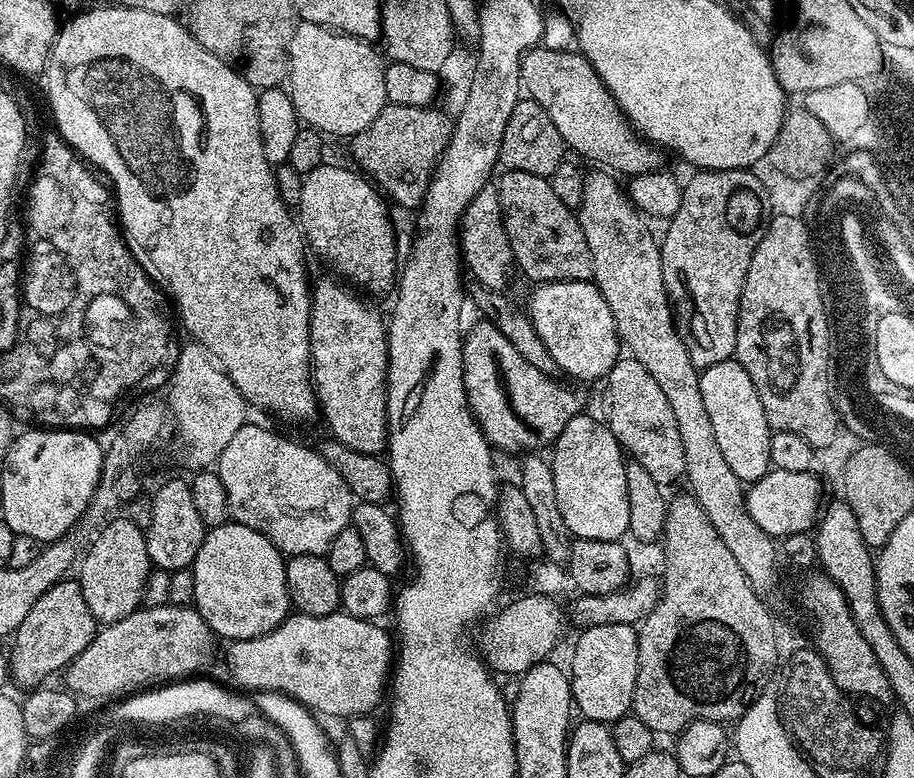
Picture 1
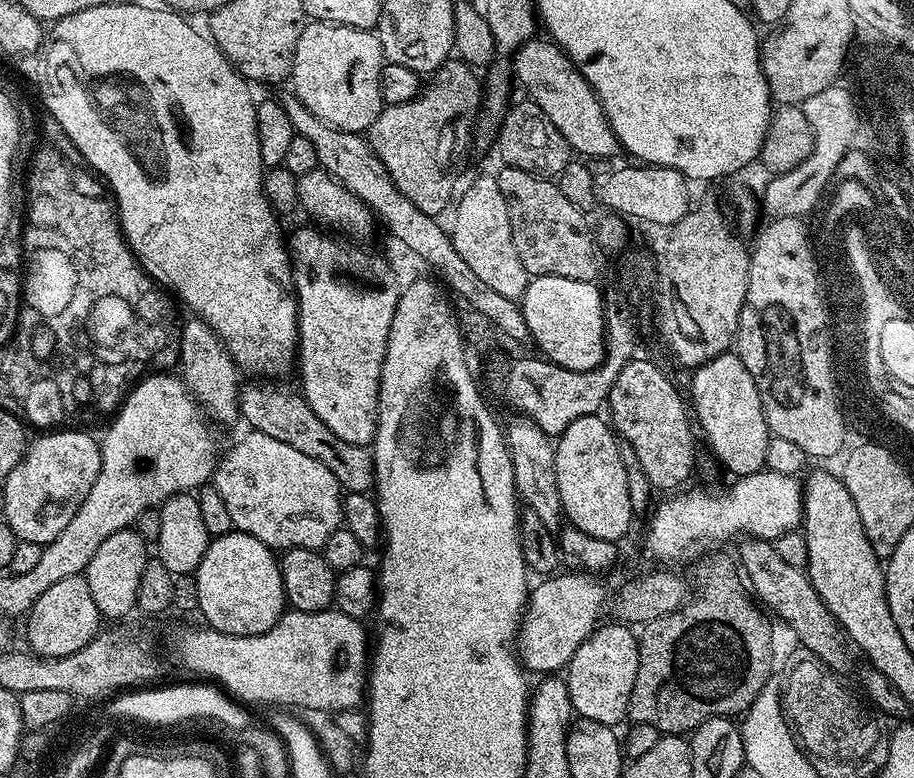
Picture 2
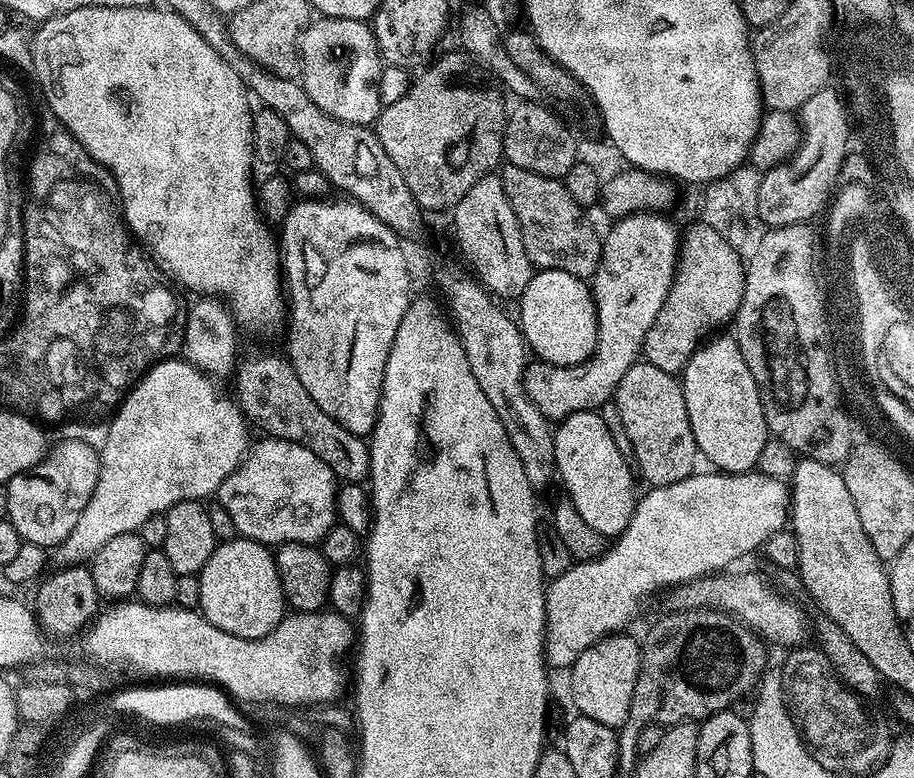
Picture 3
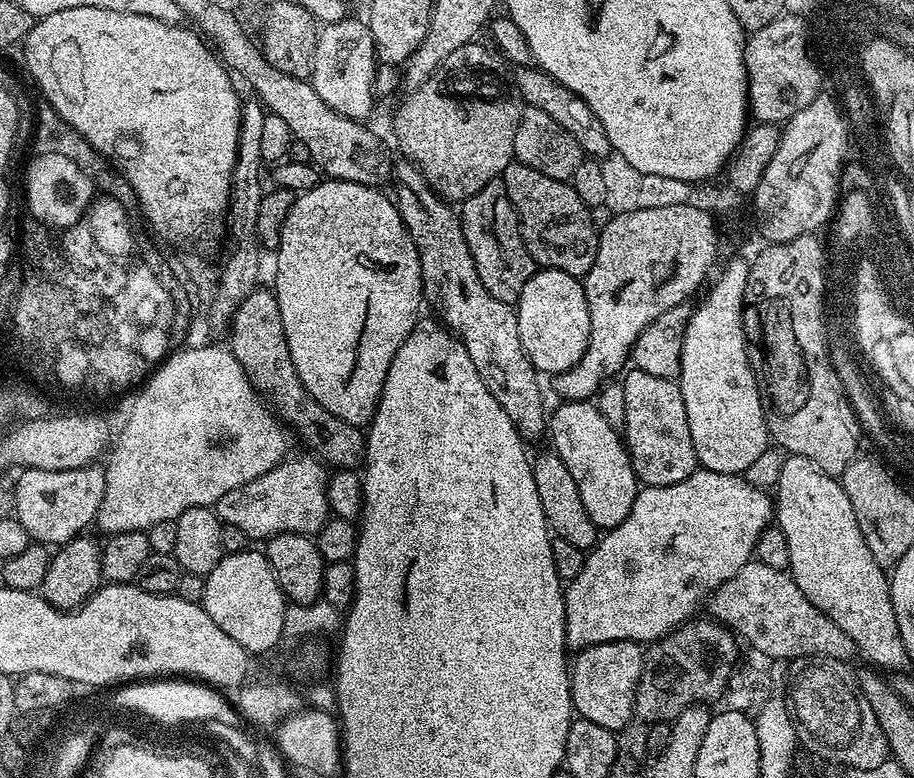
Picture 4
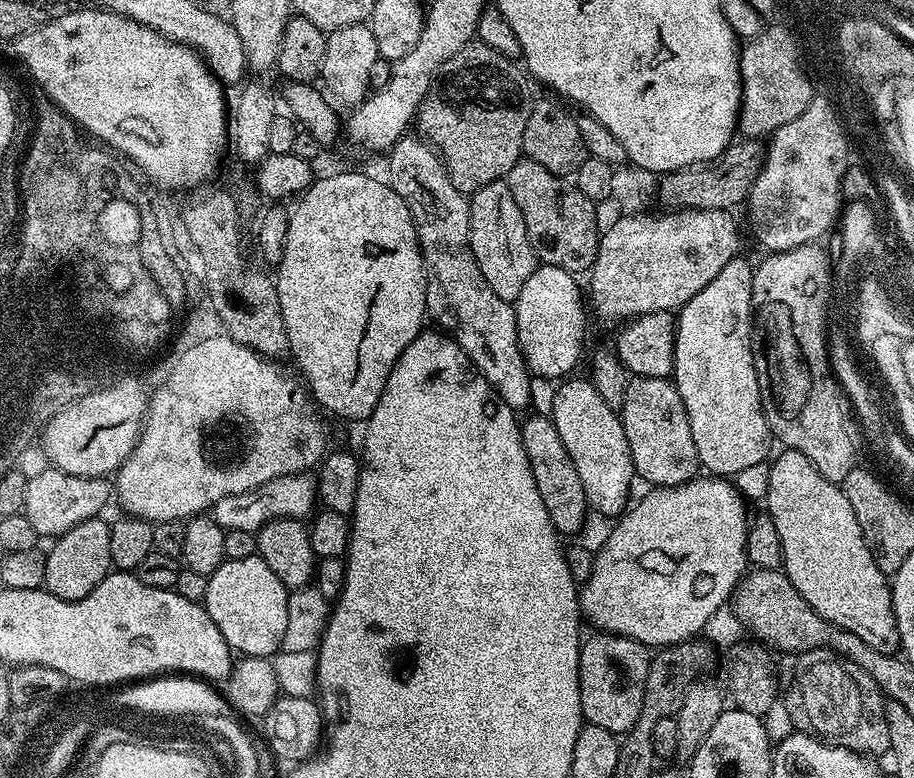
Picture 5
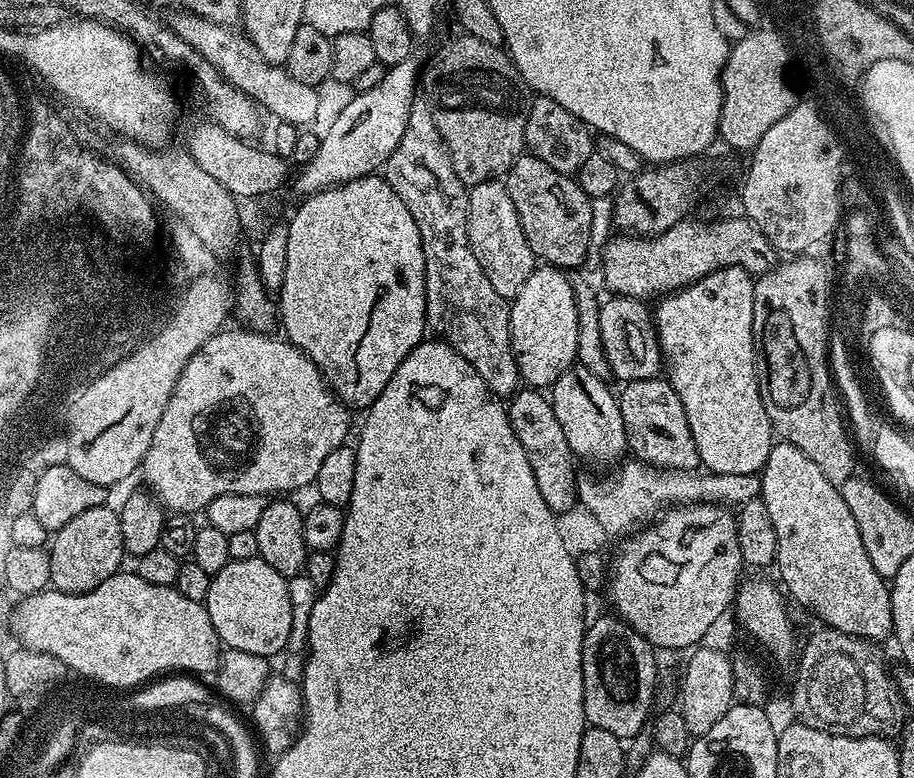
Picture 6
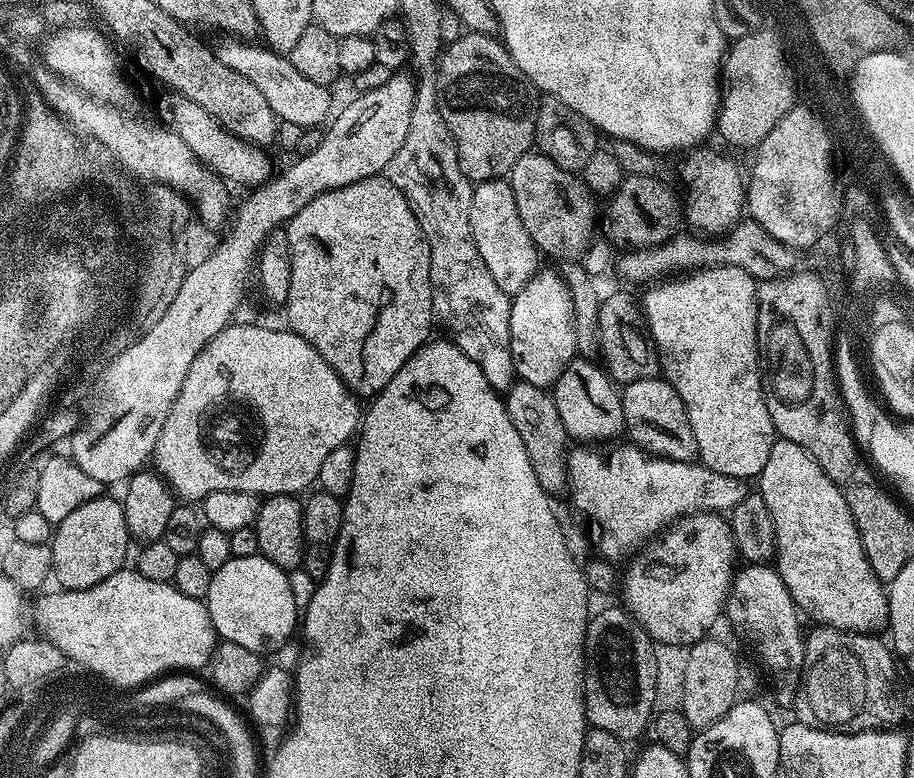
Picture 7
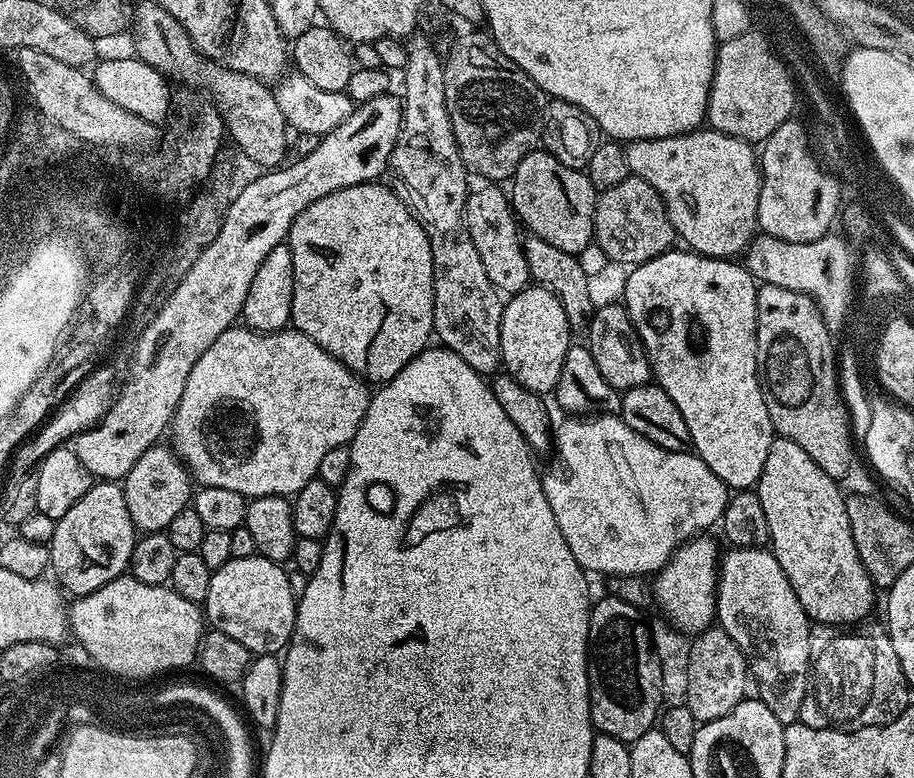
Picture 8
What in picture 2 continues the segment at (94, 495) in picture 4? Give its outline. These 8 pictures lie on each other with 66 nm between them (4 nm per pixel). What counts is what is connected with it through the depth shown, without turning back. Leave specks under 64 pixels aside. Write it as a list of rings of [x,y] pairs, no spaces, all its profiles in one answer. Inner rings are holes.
[[[52,430],[31,441],[28,451],[2,481],[5,492],[3,519],[14,530],[17,541],[41,546],[54,542],[70,526],[78,506],[86,502],[90,486],[98,478],[100,445],[84,430]]]

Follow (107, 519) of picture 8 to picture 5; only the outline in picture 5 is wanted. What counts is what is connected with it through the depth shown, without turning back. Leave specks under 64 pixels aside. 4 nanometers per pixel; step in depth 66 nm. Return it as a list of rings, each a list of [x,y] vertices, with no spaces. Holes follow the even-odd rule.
[[[104,518],[78,522],[66,534],[51,541],[52,549],[46,552],[46,578],[44,588],[63,600],[81,600],[106,578],[113,567],[110,558],[110,524]]]

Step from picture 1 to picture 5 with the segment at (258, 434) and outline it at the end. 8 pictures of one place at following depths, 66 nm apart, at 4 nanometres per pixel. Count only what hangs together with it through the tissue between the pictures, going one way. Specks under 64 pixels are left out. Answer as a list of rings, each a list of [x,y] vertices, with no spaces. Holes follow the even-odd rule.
[[[301,474],[274,478],[254,490],[246,490],[242,494],[230,494],[219,500],[210,509],[210,515],[225,532],[246,530],[257,533],[262,526],[266,526],[270,521],[278,518],[304,520],[311,517],[317,504],[315,479],[311,475]]]

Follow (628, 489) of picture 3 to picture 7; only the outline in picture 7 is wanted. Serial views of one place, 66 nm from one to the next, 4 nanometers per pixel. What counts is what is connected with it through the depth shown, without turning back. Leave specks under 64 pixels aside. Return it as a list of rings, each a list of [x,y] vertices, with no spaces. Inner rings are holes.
[[[588,358],[571,360],[562,370],[558,382],[552,385],[550,391],[554,398],[554,406],[558,406],[558,418],[562,418],[562,426],[568,432],[569,437],[578,439],[580,442],[600,442],[603,436],[616,436],[624,432],[624,415],[622,414],[622,402],[617,385],[609,378],[599,363]]]

